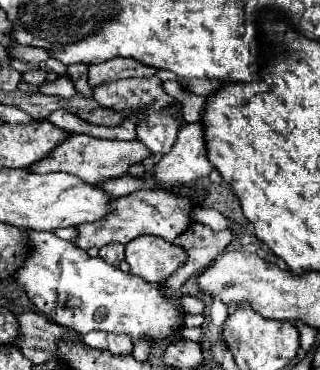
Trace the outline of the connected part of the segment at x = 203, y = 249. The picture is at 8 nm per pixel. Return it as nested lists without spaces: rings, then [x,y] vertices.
[[[191,222],[189,228],[173,240],[189,254],[187,264],[183,264],[183,268],[179,268],[179,272],[175,272],[175,276],[171,276],[167,282],[161,284],[163,294],[171,296],[171,294],[179,292],[179,288],[189,280],[189,276],[193,276],[195,272],[205,268],[211,260],[215,260],[215,256],[221,254],[229,246],[231,240],[233,240],[231,230],[215,232],[203,224]]]

